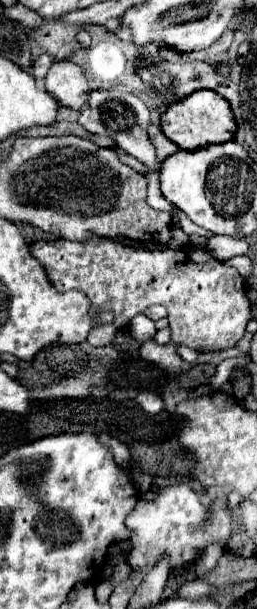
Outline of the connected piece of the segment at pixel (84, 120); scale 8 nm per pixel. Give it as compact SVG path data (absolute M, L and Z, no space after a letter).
M92 91L90 99L86 103L86 107L82 109L82 115L78 119L78 123L88 129L94 135L106 135L112 137L116 141L118 147L122 147L126 153L130 153L132 157L136 157L138 161L142 161L148 169L150 169L150 177L148 177L148 205L154 209L162 209L162 211L170 211L170 203L164 199L160 187L158 187L158 161L156 161L156 153L154 153L154 145L148 139L148 125L150 125L150 111L148 107L132 93L124 93L124 91Z

